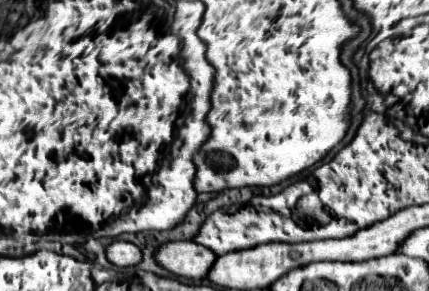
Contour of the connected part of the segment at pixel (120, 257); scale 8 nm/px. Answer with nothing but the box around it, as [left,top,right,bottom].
[106,241,142,267]

